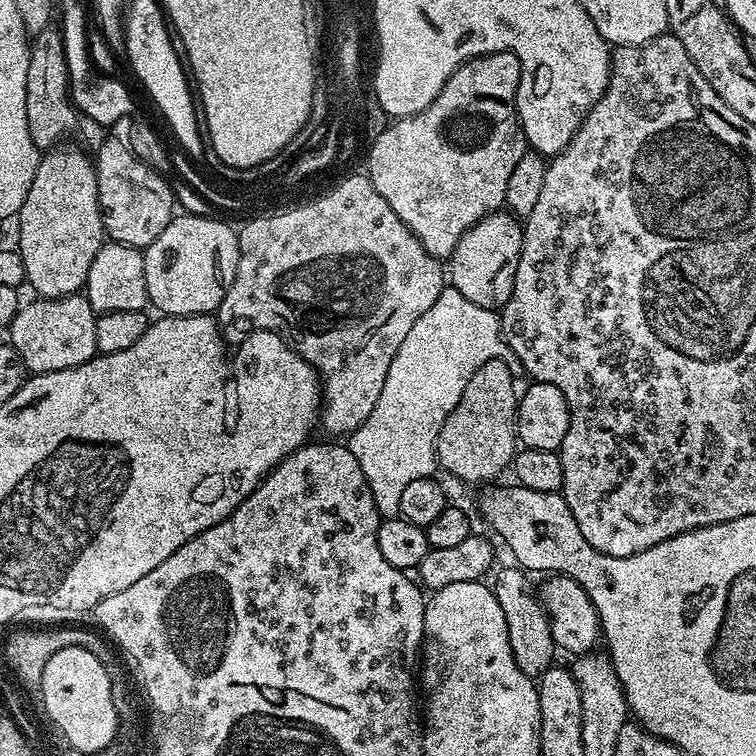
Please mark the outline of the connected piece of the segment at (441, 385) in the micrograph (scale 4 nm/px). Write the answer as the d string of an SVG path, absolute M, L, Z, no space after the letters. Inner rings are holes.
M445 286L438 294L438 302L414 322L410 334L398 346L370 418L346 440L354 458L358 458L358 466L362 466L362 474L366 474L374 506L383 519L400 516L402 494L410 482L429 478L435 473L432 471L437 471L436 443L442 422L458 406L458 398L466 391L466 382L474 378L474 370L491 360L506 362L513 374L521 371L514 350L504 340L499 315L493 309L474 306L456 288Z

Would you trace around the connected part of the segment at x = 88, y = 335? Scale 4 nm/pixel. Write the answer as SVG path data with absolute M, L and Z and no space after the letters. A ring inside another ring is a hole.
M84 294L53 300L32 298L29 304L27 301L17 310L16 317L6 329L6 335L29 373L57 372L82 366L97 355L94 338L97 315Z

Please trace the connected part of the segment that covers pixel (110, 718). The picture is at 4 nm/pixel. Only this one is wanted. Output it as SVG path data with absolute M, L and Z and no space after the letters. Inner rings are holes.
M78 646L58 650L58 654L46 662L46 670L42 670L41 696L46 714L58 730L62 730L68 744L81 754L93 754L110 746L120 720L116 716L106 668L98 658L94 658L94 654L90 654L90 650L82 650Z

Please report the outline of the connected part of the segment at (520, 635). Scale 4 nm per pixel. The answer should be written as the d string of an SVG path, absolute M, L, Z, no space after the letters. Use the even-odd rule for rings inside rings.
M504 568L496 576L494 591L502 614L506 614L506 630L510 634L510 650L520 669L533 678L539 678L546 669L553 667L552 624L548 620L543 604L540 603L534 584L524 577L520 568Z

